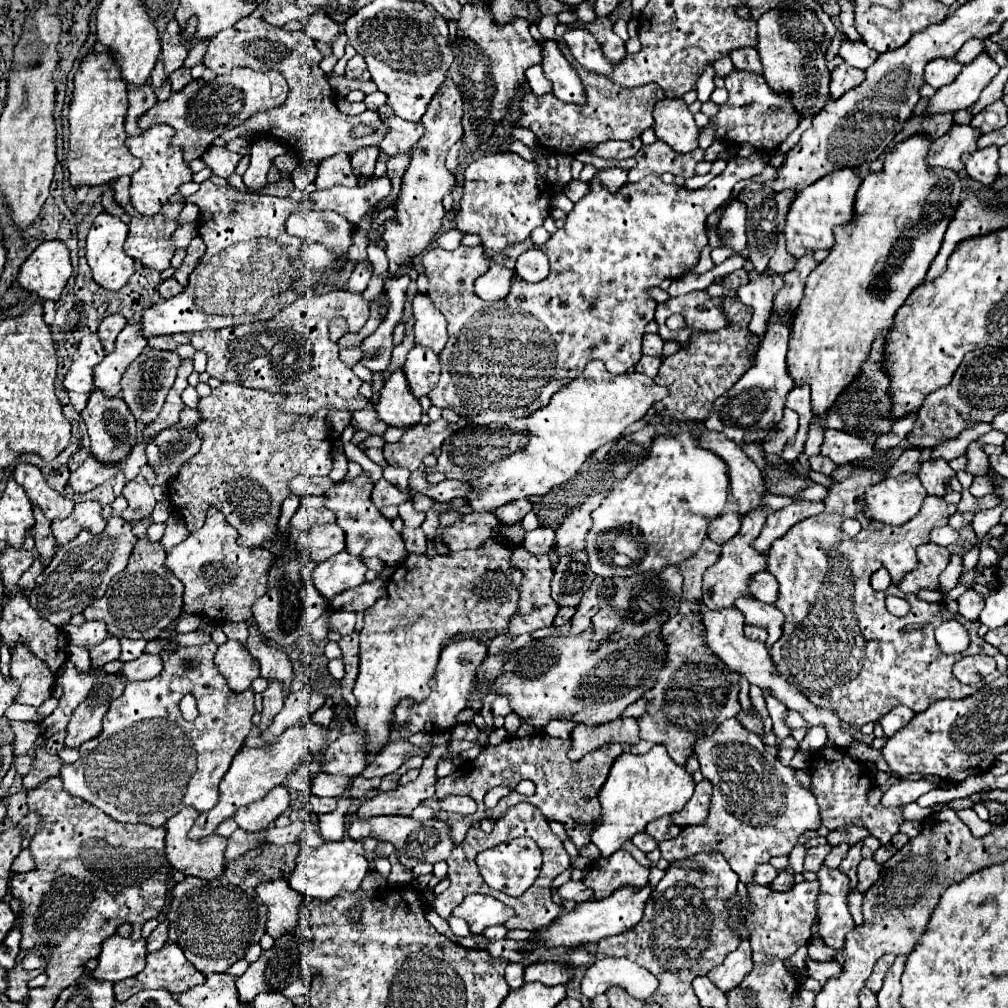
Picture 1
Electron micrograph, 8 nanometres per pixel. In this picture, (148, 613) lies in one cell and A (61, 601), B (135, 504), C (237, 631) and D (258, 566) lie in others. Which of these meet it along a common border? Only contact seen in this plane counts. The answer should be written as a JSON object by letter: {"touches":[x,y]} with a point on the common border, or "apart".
{"A":{"touches":[120,571]},"B":{"touches":[142,518]},"C":"apart","D":{"touches":[175,577]}}

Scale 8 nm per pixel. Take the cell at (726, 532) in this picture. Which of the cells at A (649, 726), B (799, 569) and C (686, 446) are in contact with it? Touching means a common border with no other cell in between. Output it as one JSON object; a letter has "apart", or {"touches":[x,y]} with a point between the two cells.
{"A":{"touches":[713,540]},"B":"apart","C":{"touches":[713,520]}}

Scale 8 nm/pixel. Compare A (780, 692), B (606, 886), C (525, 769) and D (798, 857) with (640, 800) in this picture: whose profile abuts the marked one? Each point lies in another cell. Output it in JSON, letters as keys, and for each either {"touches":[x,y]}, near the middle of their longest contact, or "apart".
{"A":"apart","B":{"touches":[611,854]},"C":{"touches":[601,805]},"D":"apart"}

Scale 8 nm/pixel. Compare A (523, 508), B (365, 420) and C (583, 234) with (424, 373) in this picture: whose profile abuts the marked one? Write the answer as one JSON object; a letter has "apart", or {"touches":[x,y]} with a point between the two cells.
{"A":"apart","B":"apart","C":{"touches":[439,376]}}

